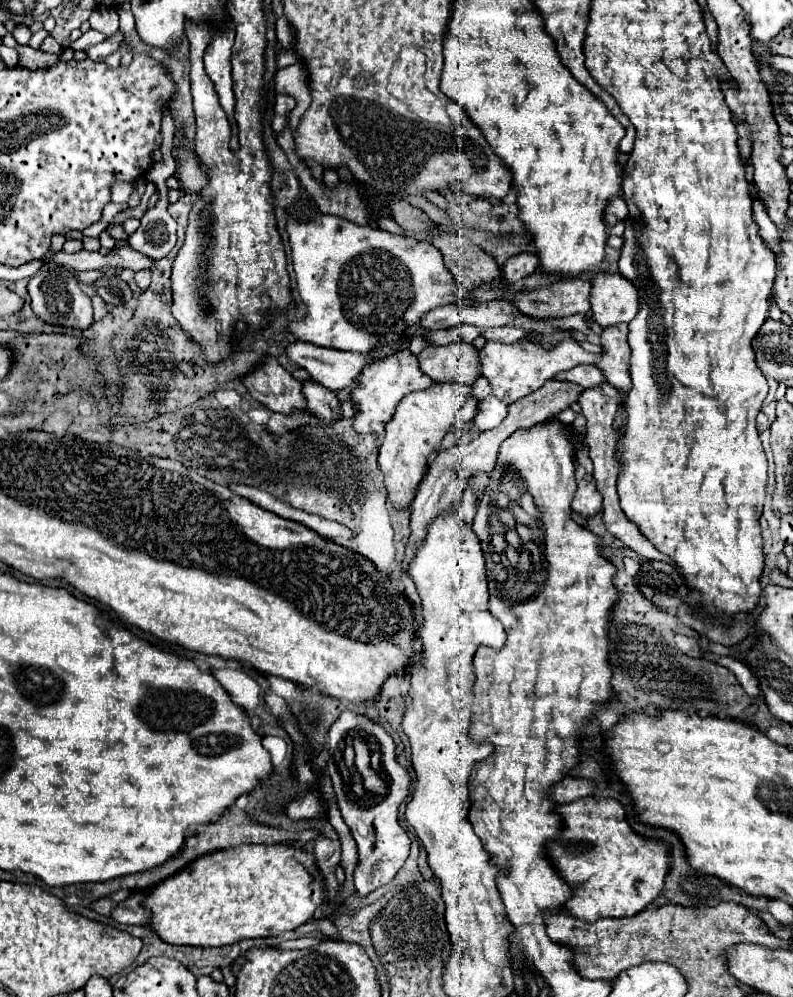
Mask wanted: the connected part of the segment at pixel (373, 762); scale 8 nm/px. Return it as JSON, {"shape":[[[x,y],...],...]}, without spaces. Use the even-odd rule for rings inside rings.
{"shape":[[[342,712],[340,718],[330,726],[328,752],[330,752],[330,760],[326,770],[336,792],[336,802],[344,816],[344,822],[350,826],[350,832],[358,844],[358,864],[354,870],[354,886],[364,896],[388,884],[408,858],[410,838],[398,824],[398,806],[410,794],[410,776],[396,762],[396,746],[390,734],[370,718],[358,716],[354,712]]]}

